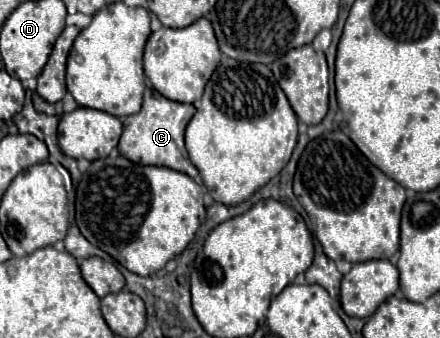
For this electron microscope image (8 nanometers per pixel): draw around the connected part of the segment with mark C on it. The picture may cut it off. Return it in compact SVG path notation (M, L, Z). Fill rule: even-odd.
M146 88L142 110L136 112L136 114L132 114L132 116L126 116L122 120L124 132L120 136L118 152L124 158L128 158L128 160L132 160L136 164L166 166L166 168L184 172L190 178L196 178L198 170L190 162L188 152L184 148L184 130L186 130L190 118L194 116L194 112L196 112L194 104L182 104L182 102L168 100L160 92L156 92L154 88Z

